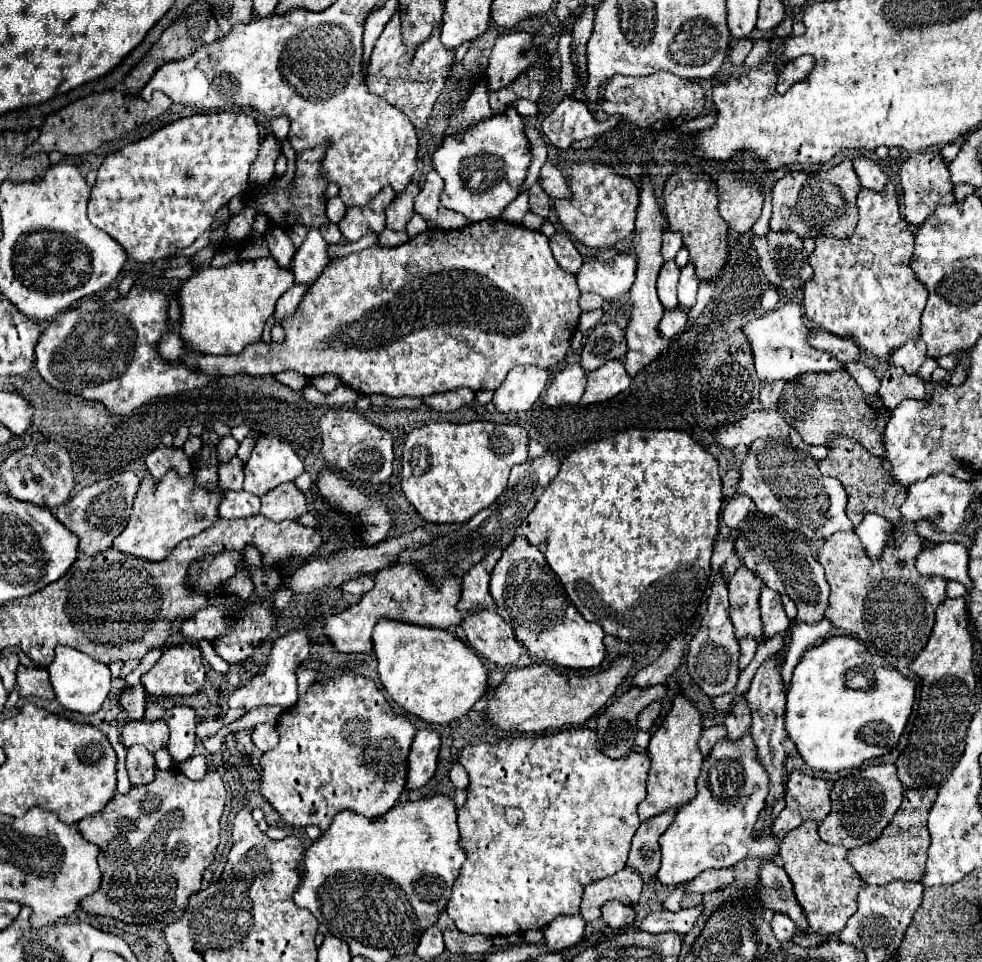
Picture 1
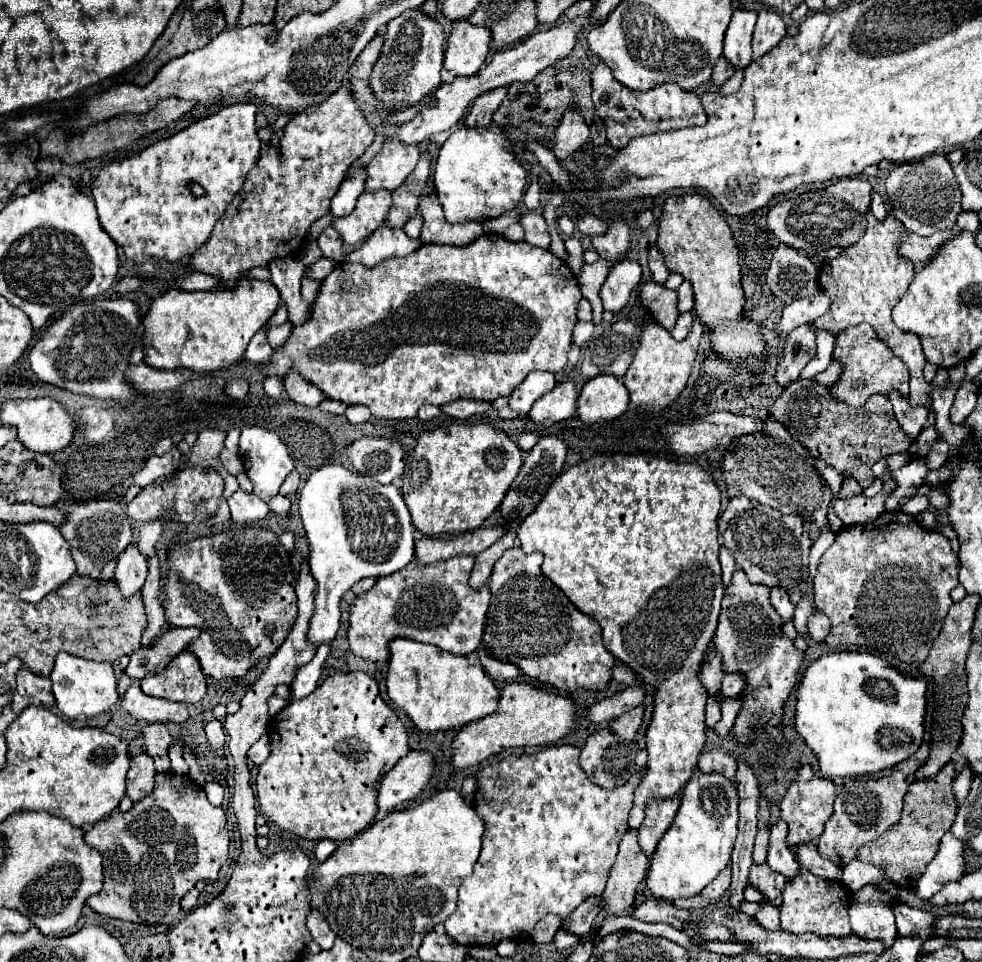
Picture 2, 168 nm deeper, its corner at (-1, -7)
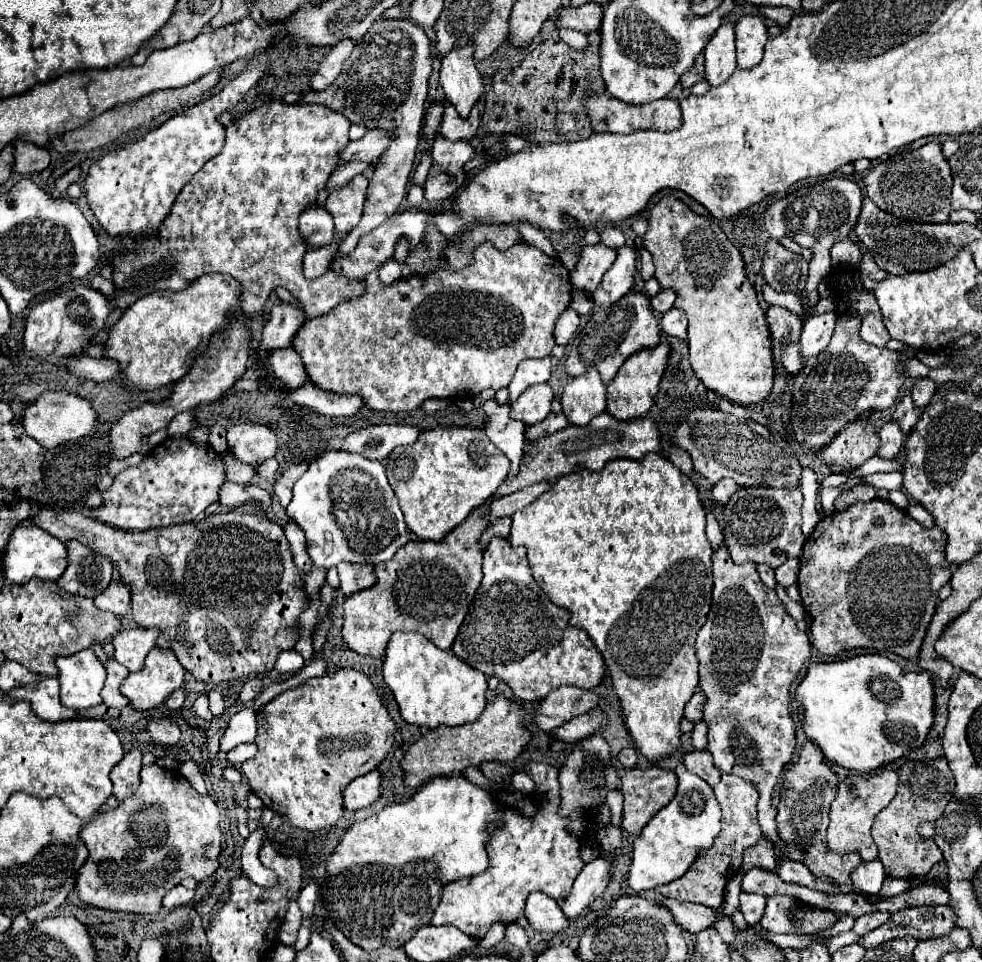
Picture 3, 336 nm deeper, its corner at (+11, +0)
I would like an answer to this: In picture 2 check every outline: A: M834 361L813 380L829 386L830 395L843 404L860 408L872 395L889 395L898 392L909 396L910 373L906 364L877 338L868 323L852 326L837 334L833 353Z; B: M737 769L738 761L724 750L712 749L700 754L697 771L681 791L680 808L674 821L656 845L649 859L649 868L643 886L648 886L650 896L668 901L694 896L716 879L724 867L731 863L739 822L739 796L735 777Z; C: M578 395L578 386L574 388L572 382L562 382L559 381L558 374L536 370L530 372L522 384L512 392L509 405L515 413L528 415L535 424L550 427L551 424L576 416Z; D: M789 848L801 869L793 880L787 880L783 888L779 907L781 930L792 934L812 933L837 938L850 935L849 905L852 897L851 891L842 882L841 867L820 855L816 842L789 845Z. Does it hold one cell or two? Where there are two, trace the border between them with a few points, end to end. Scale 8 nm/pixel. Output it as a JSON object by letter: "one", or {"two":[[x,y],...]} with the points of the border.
{"A":{"two":[[834,361],[836,360],[840,364],[841,372],[837,379],[829,386]]},"B":{"two":[[697,771],[702,773],[720,773],[735,786]]},"C":{"two":[[558,380],[551,389],[546,391],[532,405],[527,412],[528,414]]},"D":{"two":[[801,868],[805,867],[815,875],[825,879],[841,881]]}}

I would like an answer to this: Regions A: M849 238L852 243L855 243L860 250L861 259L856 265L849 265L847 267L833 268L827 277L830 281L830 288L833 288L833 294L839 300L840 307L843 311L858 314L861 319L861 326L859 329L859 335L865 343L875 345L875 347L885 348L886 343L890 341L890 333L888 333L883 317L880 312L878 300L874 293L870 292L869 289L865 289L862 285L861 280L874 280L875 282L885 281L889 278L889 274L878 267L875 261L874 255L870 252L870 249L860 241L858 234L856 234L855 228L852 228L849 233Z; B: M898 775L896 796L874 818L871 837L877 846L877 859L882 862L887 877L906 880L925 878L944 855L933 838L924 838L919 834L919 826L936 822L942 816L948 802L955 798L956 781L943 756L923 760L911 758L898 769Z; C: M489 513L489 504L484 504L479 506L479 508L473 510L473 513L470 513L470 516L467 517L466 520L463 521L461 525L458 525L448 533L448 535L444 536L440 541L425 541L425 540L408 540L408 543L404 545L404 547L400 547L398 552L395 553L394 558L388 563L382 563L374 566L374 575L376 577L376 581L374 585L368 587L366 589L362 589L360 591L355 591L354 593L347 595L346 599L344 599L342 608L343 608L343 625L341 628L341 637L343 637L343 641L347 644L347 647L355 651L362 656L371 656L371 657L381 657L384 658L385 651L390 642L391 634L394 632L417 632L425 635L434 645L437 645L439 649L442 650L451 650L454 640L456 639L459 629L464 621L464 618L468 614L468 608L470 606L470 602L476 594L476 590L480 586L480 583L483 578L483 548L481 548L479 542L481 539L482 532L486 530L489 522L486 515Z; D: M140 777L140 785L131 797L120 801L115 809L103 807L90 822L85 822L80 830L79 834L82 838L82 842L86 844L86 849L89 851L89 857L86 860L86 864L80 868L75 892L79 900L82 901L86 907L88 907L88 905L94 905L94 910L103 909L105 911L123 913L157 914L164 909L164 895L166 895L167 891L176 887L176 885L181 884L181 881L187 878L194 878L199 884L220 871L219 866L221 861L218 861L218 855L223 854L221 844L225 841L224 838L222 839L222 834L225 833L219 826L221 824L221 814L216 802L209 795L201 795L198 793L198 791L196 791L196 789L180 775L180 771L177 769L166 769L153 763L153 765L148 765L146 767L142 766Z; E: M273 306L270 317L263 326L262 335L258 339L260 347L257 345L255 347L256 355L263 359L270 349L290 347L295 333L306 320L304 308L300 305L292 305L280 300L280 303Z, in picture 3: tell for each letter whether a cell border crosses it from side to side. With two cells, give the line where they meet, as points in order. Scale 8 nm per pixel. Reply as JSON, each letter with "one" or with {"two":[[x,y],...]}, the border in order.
{"A":"one","B":"one","C":"one","D":"one","E":"one"}

